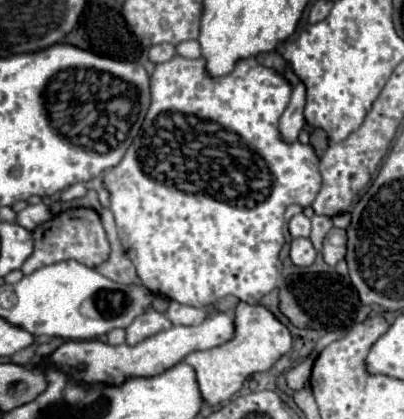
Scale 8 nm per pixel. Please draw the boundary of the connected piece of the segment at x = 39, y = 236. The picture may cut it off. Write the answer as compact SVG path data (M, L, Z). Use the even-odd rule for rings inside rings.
M81 207L81 209L63 211L55 215L53 219L49 219L47 223L39 225L33 231L33 239L35 239L35 251L21 267L23 275L29 275L45 265L53 265L53 263L69 261L69 259L79 261L81 265L87 265L87 267L95 267L95 265L101 265L109 257L109 241L105 237L101 219L93 209Z

